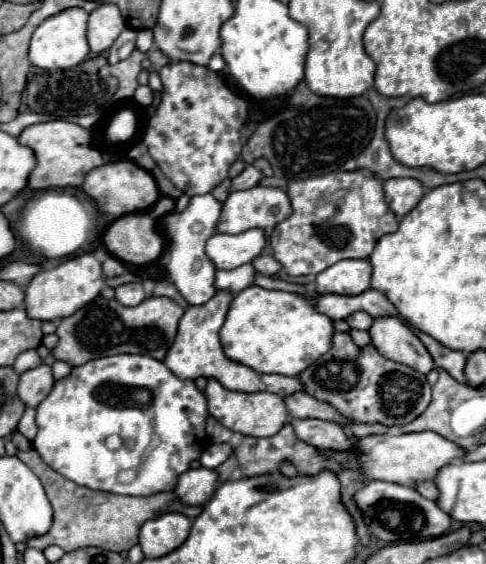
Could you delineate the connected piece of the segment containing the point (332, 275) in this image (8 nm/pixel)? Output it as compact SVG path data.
M345 259L321 271L315 289L337 295L359 295L371 287L371 263L367 259Z

